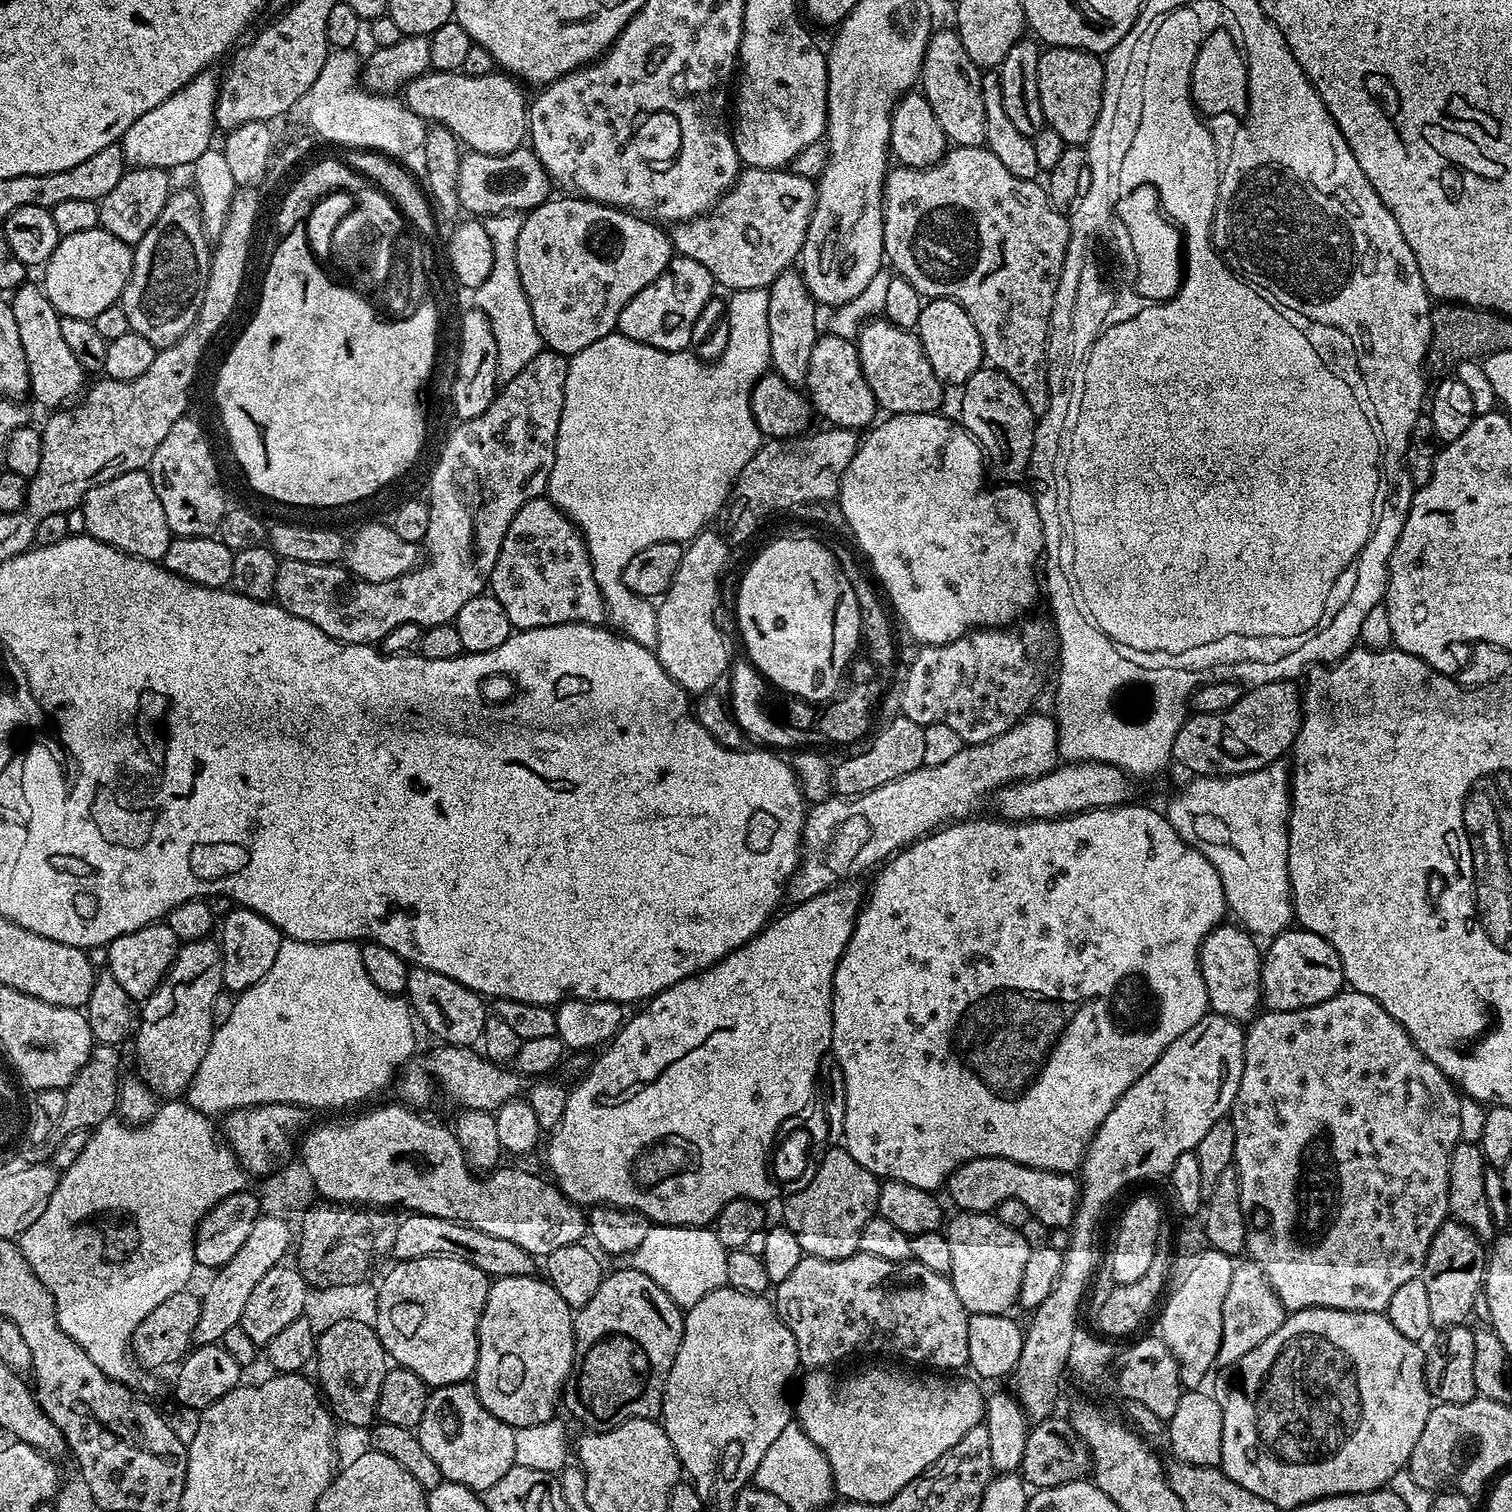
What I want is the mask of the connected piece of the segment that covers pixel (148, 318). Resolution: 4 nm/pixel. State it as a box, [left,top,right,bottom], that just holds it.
[118,187,210,350]

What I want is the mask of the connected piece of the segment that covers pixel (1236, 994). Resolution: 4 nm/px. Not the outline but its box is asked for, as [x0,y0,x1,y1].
[1200,922,1262,1022]

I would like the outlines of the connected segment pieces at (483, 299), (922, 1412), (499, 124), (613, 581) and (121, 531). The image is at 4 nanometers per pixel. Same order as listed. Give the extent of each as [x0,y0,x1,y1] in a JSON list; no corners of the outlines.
[[474,212,542,382],[794,1368,986,1504],[402,70,528,156],[547,289,772,649],[82,471,174,561]]

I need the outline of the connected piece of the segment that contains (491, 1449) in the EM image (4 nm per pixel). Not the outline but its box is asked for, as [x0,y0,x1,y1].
[414,1382,516,1494]

